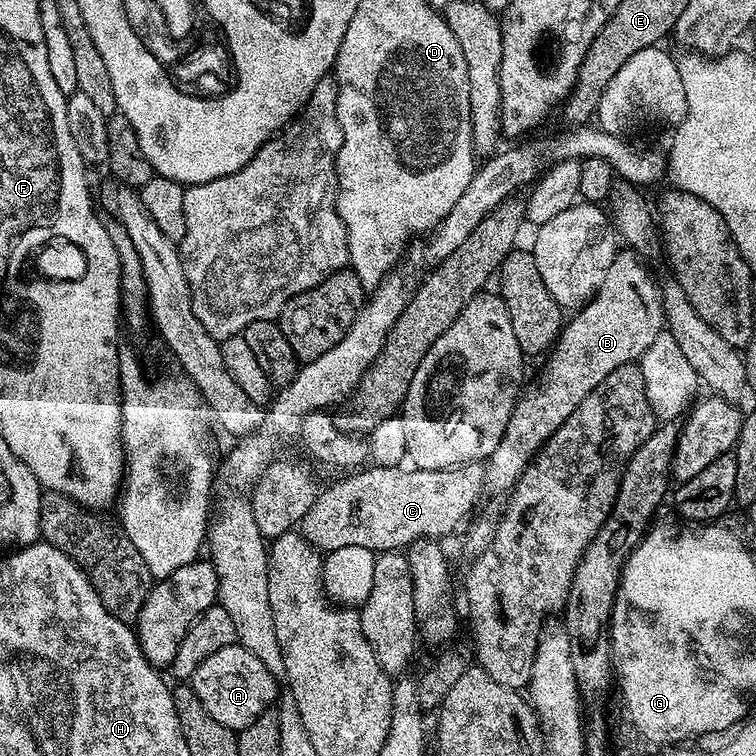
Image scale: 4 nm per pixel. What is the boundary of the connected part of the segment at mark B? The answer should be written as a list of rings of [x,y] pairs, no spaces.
[[[632,250],[617,251],[595,296],[573,315],[576,317],[569,324],[567,321],[563,325],[547,357],[549,360],[538,388],[525,391],[516,401],[502,441],[485,463],[487,493],[511,491],[549,437],[570,414],[574,414],[574,410],[578,410],[578,406],[582,406],[586,394],[590,394],[606,374],[614,374],[618,366],[639,361],[650,342],[665,331],[661,285],[656,285],[651,270],[636,256],[639,255]]]

